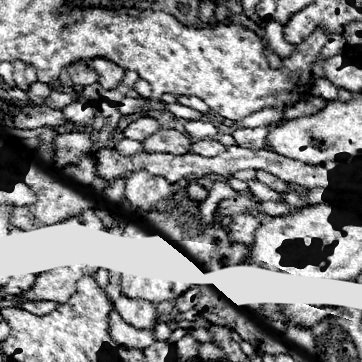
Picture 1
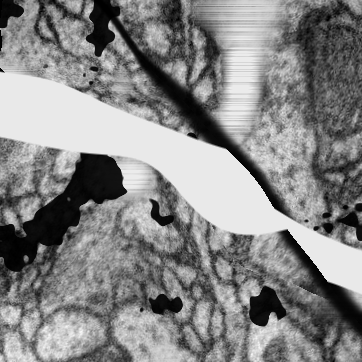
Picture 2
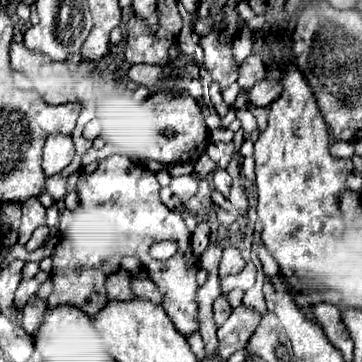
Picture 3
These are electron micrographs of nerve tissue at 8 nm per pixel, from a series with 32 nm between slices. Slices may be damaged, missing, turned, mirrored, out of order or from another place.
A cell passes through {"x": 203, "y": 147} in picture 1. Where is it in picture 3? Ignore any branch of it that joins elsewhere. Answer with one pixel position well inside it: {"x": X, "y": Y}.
{"x": 232, "y": 264}

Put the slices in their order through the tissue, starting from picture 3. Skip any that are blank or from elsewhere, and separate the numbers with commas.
3, 2, 1

